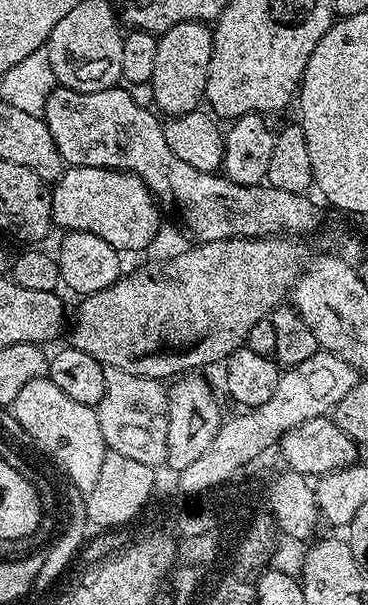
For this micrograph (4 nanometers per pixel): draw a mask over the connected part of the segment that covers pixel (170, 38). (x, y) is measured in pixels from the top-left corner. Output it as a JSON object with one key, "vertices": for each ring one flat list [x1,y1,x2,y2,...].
{"vertices":[[182,22,158,35,157,57,153,63,149,89,159,105,160,115,188,114,200,109,207,93,211,54,215,50,212,33,212,27,206,22]]}

